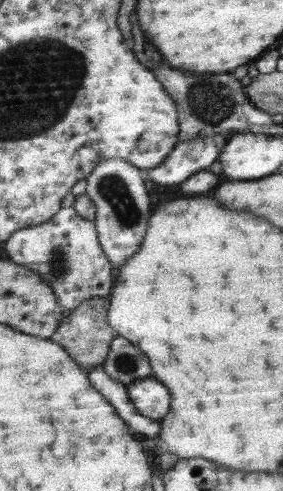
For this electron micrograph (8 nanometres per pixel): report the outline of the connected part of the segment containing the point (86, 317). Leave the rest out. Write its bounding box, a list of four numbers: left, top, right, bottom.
[50,298,117,369]

